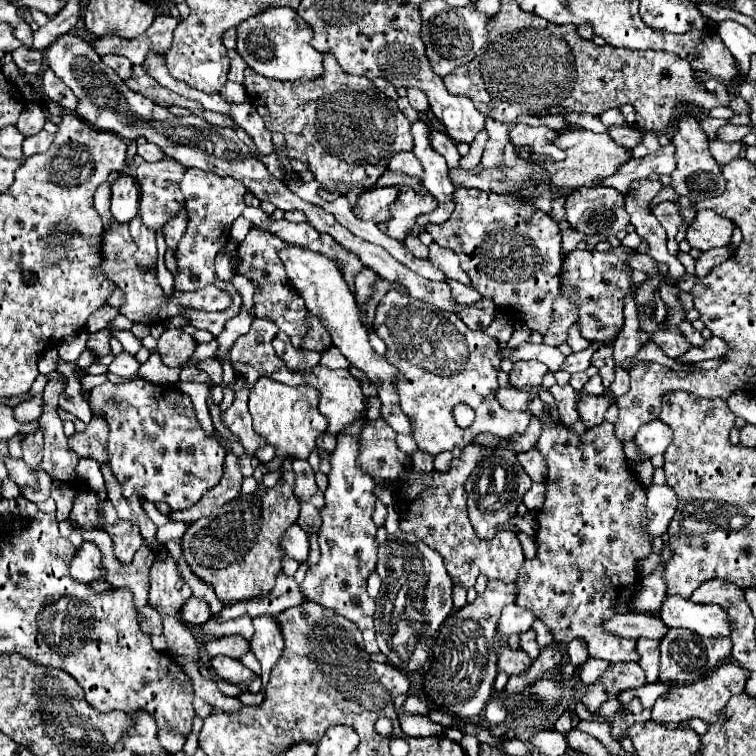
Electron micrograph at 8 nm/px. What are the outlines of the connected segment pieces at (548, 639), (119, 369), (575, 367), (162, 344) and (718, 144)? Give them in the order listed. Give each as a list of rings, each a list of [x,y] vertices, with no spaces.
[[[536,620],[536,622],[532,624],[532,630],[536,632],[536,640],[538,640],[540,648],[544,648],[544,646],[548,646],[548,644],[552,644],[552,642],[554,642],[552,634],[546,630],[546,626],[544,626],[540,620]]]
[[[122,352],[120,356],[116,356],[114,360],[112,360],[112,364],[108,366],[108,370],[112,372],[112,374],[116,374],[116,376],[134,376],[136,372],[138,372],[138,368],[140,368],[140,364],[136,362],[136,358],[132,356],[132,354],[128,354],[128,352]]]
[[[592,342],[586,350],[582,350],[582,352],[576,352],[576,354],[570,354],[566,360],[564,360],[564,364],[560,366],[562,370],[566,370],[566,372],[584,372],[588,366],[590,366],[590,358],[592,358],[592,354],[596,352],[596,348],[600,348],[600,346],[604,346],[604,344],[596,344],[596,342]]]
[[[168,328],[158,340],[158,352],[162,356],[162,362],[170,368],[184,366],[188,362],[188,358],[192,356],[194,348],[196,348],[196,344],[194,344],[192,336],[188,336],[180,328]]]
[[[720,138],[710,140],[710,152],[712,152],[712,156],[716,158],[716,162],[720,166],[726,166],[730,160],[738,158],[738,154],[740,154],[742,148],[744,148],[742,140],[738,140],[738,142],[724,142]]]

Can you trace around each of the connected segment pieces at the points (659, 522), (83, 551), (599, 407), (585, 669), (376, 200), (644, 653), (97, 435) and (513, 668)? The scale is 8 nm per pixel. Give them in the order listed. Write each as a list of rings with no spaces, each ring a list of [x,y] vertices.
[[[650,486],[648,488],[648,510],[654,512],[654,518],[646,524],[646,536],[654,540],[656,536],[664,536],[668,524],[676,512],[678,496],[668,486]]]
[[[82,542],[76,556],[70,560],[70,574],[78,582],[92,582],[102,576],[102,554],[92,542]]]
[[[584,394],[578,402],[578,416],[580,416],[584,428],[590,430],[590,428],[602,424],[604,422],[604,412],[610,404],[612,404],[612,400],[606,398],[606,396]]]
[[[586,660],[582,666],[580,666],[580,672],[578,672],[578,678],[584,682],[584,684],[592,684],[594,680],[598,680],[606,668],[610,668],[612,664],[610,662],[604,662],[604,660]]]
[[[398,188],[366,190],[354,206],[354,216],[360,220],[386,222],[390,220],[390,204],[398,198]]]
[[[638,640],[638,654],[640,654],[640,666],[646,672],[648,682],[658,682],[658,658],[660,658],[660,642],[658,640]]]
[[[94,416],[86,432],[74,434],[68,440],[68,444],[80,458],[92,458],[102,466],[102,464],[108,464],[106,438],[108,438],[108,424],[100,416]]]
[[[508,644],[500,648],[500,654],[498,654],[498,670],[504,670],[510,676],[514,676],[514,674],[520,676],[530,666],[532,666],[532,660],[520,648],[516,652],[512,652]]]

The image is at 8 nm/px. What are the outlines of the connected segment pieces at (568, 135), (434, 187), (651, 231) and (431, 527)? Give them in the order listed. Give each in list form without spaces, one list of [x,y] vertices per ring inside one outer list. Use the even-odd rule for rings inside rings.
[[[572,130],[562,132],[556,140],[556,144],[566,152],[566,160],[562,162],[540,162],[540,168],[552,176],[552,184],[558,188],[580,188],[580,186],[596,186],[596,180],[606,180],[608,176],[616,174],[616,168],[620,164],[628,162],[632,158],[632,150],[618,146],[608,134],[594,134],[590,130]]]
[[[418,120],[412,124],[412,136],[414,136],[414,156],[420,160],[422,168],[424,168],[424,188],[434,192],[434,198],[438,200],[438,208],[430,214],[424,214],[416,220],[414,230],[410,232],[410,236],[418,236],[420,232],[424,232],[426,224],[442,224],[444,220],[448,220],[448,216],[454,210],[454,202],[450,200],[450,192],[454,192],[450,178],[448,178],[448,166],[446,160],[436,154],[436,150],[430,144],[430,136],[428,132],[432,132],[432,128],[424,122]]]
[[[636,180],[626,196],[626,212],[630,214],[630,222],[636,226],[636,234],[648,244],[648,256],[658,263],[666,263],[671,276],[680,281],[685,268],[676,256],[666,252],[666,230],[650,210],[650,202],[660,188],[662,184],[658,180]]]
[[[532,416],[526,432],[510,436],[506,446],[500,444],[468,444],[460,458],[454,458],[450,462],[448,472],[416,472],[412,466],[412,458],[404,454],[398,444],[396,444],[396,432],[384,424],[382,418],[378,420],[368,420],[360,432],[360,448],[358,448],[358,468],[362,468],[376,484],[390,482],[392,484],[392,496],[396,500],[398,508],[398,520],[400,520],[400,530],[414,534],[418,540],[428,544],[432,550],[436,550],[444,566],[454,582],[454,586],[464,586],[470,590],[476,582],[476,578],[482,574],[488,580],[504,580],[504,582],[516,582],[518,572],[524,564],[524,554],[522,546],[518,542],[518,536],[510,530],[502,530],[496,534],[494,540],[480,540],[476,532],[472,530],[472,524],[468,520],[466,512],[466,492],[464,492],[464,482],[472,474],[474,466],[482,456],[490,456],[492,452],[500,448],[508,448],[514,454],[528,452],[530,448],[536,446],[536,440],[540,438],[540,420]]]

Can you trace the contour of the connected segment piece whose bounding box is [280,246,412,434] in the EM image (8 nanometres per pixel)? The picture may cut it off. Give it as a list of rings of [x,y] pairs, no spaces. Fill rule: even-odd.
[[[292,246],[288,250],[280,250],[280,258],[286,266],[288,278],[294,284],[294,288],[300,292],[300,296],[306,300],[308,310],[318,316],[328,332],[332,334],[334,346],[342,352],[342,356],[350,362],[350,366],[362,370],[366,374],[366,378],[376,384],[380,382],[378,388],[378,396],[382,400],[382,418],[398,432],[398,434],[412,434],[412,426],[408,416],[400,410],[400,398],[396,396],[396,380],[398,380],[398,372],[392,364],[388,364],[382,356],[378,356],[370,342],[368,342],[368,332],[362,328],[360,320],[358,320],[358,312],[356,312],[356,300],[352,296],[352,292],[348,290],[346,282],[342,280],[336,264],[316,252],[310,252],[304,246]]]

